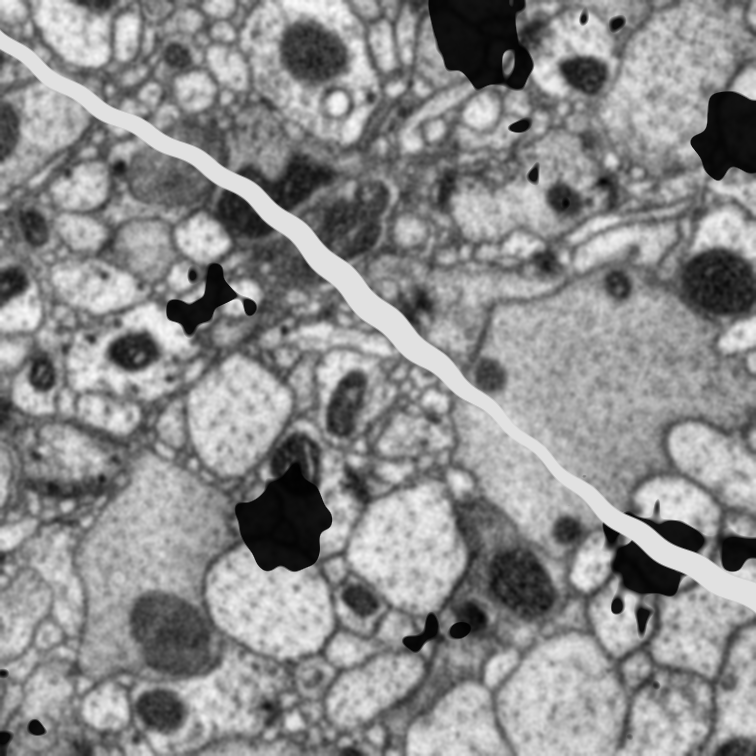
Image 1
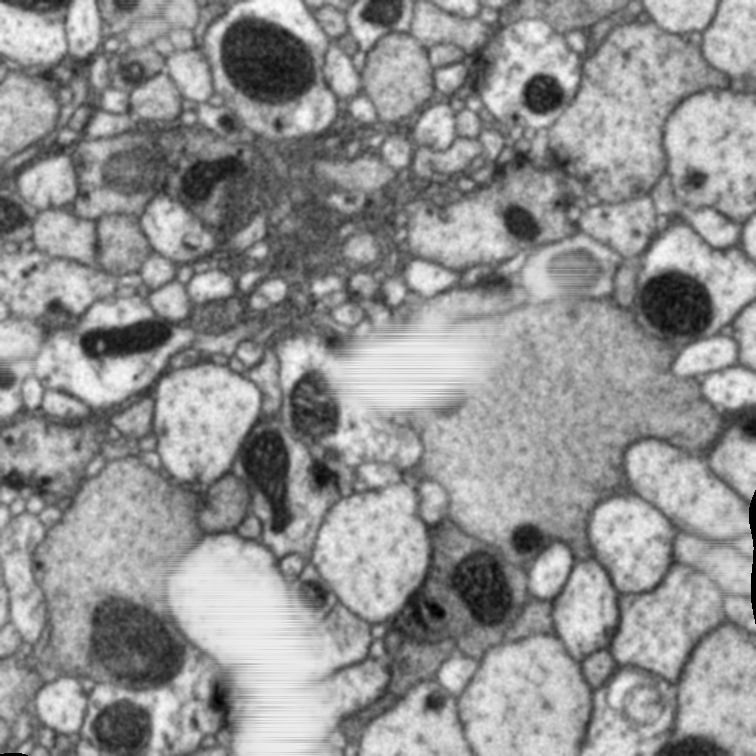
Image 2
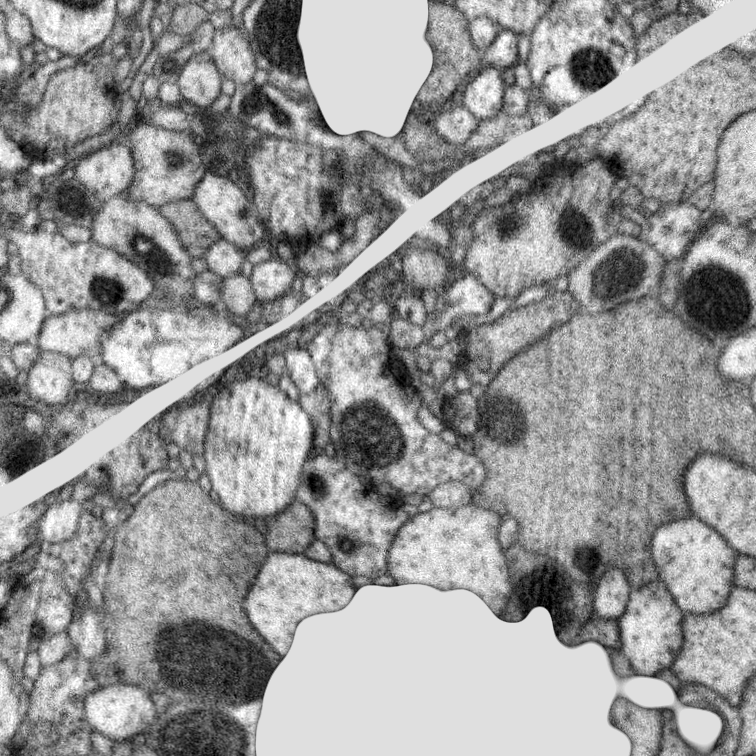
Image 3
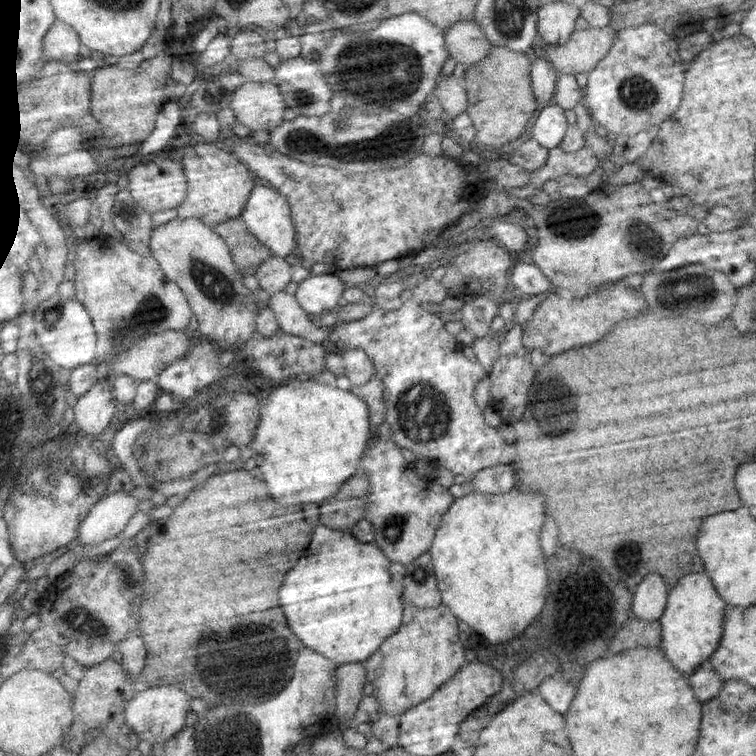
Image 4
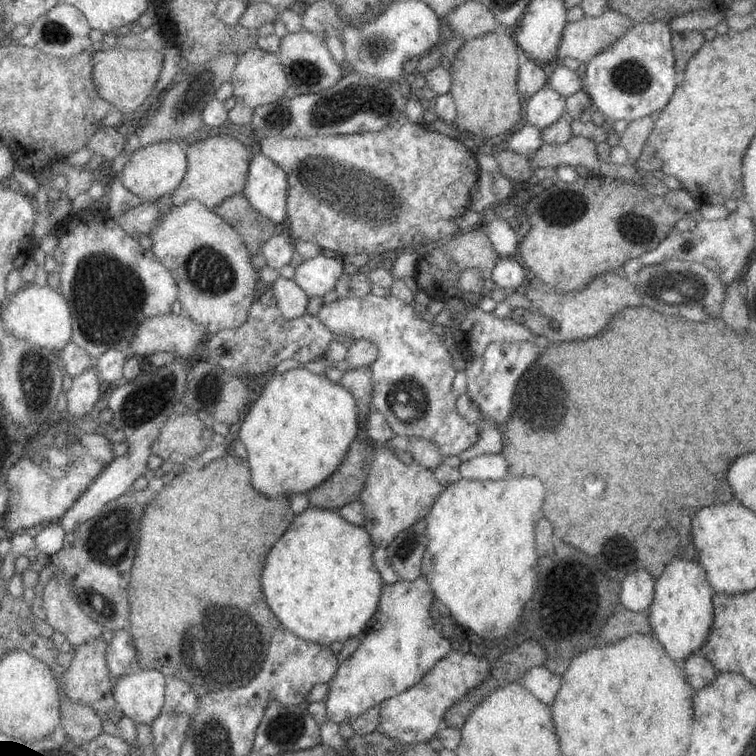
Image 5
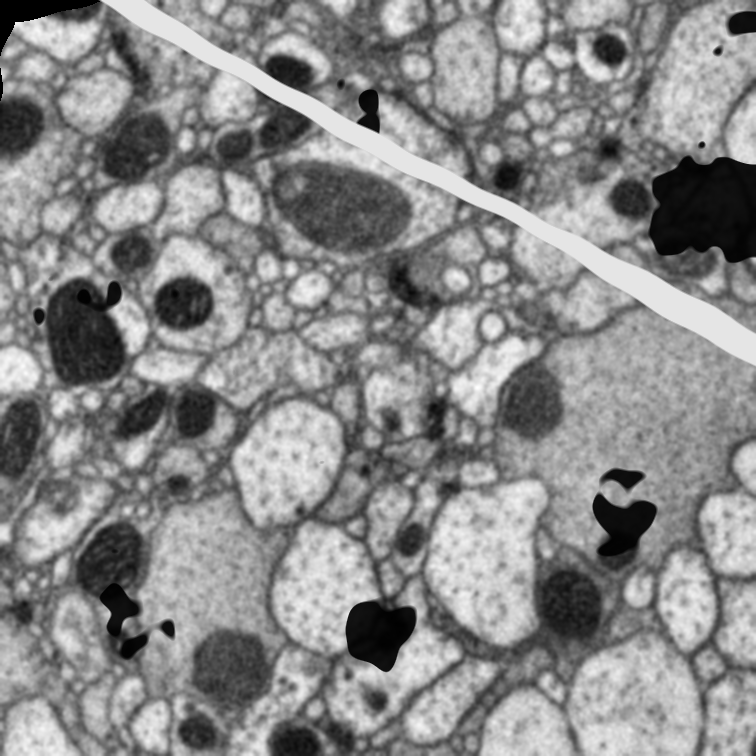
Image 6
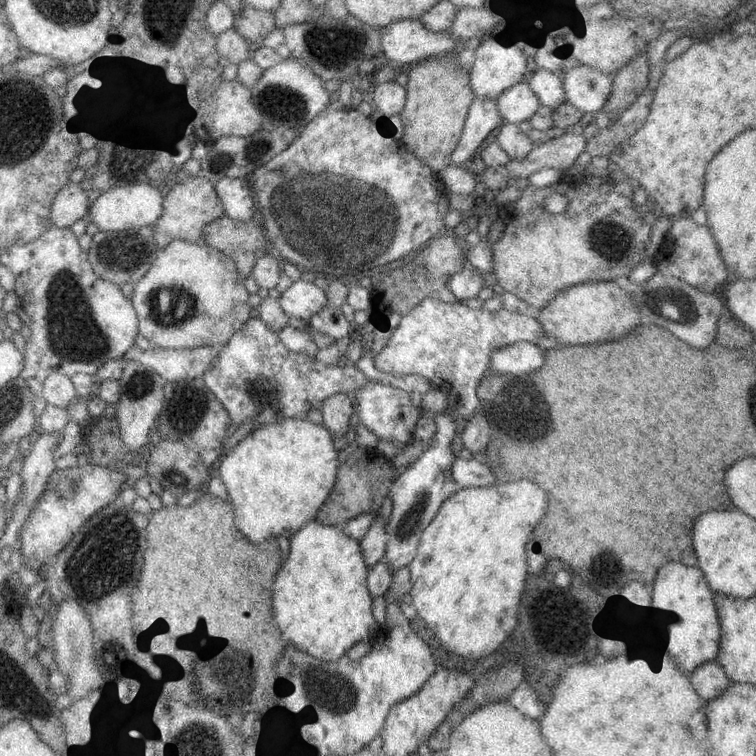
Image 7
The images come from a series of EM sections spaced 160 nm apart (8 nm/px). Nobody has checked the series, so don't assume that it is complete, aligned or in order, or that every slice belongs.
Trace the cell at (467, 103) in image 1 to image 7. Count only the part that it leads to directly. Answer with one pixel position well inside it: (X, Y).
(517, 103)

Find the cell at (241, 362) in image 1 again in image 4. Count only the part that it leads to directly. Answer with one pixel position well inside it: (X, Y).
(310, 437)

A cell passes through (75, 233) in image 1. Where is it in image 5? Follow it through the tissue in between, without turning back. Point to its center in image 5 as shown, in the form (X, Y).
(216, 284)

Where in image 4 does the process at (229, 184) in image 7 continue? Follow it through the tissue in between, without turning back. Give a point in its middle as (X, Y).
(267, 216)

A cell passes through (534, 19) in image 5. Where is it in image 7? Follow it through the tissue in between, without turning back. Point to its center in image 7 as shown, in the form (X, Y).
(497, 66)

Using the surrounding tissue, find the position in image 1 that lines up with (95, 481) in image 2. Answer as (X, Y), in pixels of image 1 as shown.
(137, 489)

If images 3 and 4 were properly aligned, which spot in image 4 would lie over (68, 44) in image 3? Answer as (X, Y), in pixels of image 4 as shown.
(108, 46)

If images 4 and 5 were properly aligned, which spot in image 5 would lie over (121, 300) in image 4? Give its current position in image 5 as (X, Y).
(101, 280)

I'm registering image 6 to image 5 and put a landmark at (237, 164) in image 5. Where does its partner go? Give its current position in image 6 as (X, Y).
(206, 185)

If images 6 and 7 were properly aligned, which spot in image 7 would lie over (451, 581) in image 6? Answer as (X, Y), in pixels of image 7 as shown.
(429, 585)

